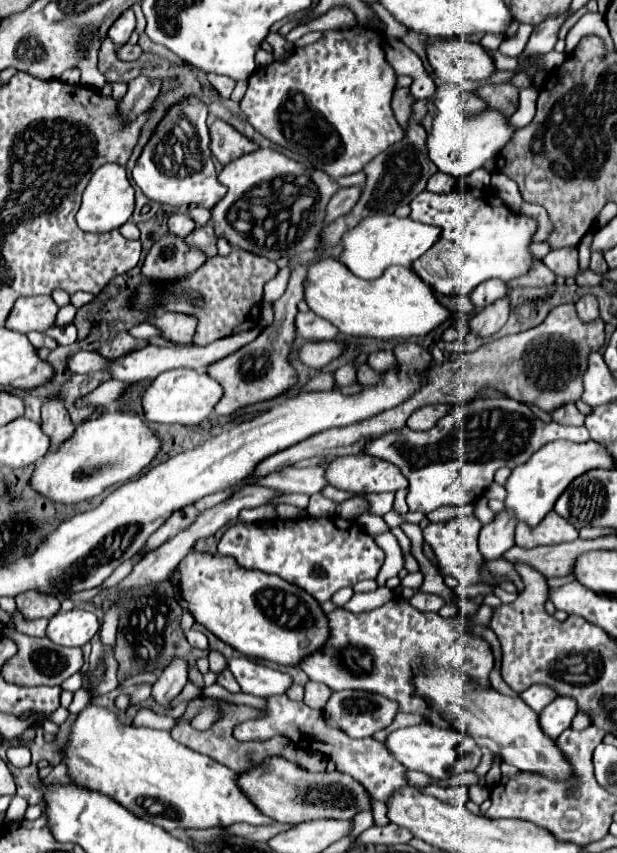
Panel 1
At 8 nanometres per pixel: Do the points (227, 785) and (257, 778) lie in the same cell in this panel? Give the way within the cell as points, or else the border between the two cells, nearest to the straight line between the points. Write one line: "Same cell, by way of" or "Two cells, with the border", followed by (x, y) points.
Two cells, with the border (238, 775), (237, 784), (240, 784), (241, 790), (247, 793), (249, 800), (252, 800), (253, 804), (263, 814), (273, 818), (276, 823)

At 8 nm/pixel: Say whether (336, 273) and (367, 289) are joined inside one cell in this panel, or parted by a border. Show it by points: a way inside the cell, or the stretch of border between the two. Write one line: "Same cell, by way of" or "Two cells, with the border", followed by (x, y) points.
Same cell, by way of (351, 278)

